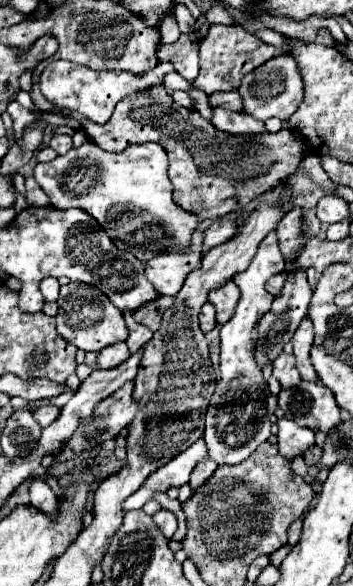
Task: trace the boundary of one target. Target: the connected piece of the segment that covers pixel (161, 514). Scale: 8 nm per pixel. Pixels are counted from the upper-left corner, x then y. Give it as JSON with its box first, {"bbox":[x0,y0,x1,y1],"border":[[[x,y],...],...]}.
{"bbox":[153,508,177,538],"border":[[[163,508],[157,514],[153,514],[153,522],[159,526],[159,530],[167,538],[171,538],[175,534],[175,530],[177,530],[177,518],[175,518],[175,514],[169,512],[169,510],[163,510]]]}

